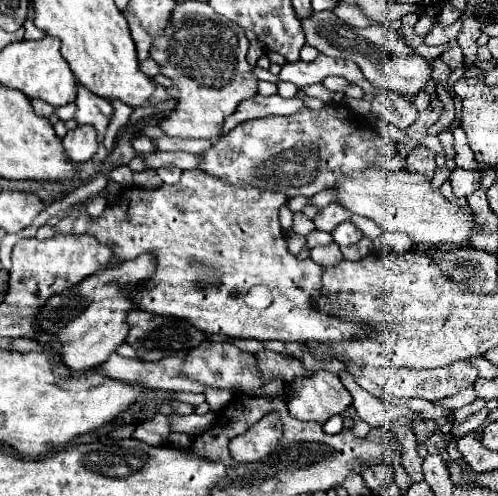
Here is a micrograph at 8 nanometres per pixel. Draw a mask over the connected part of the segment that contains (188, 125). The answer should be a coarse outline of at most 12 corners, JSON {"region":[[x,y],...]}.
{"region":[[185,1],[151,47],[181,89],[161,123],[221,137],[257,95],[249,39],[207,3]]}

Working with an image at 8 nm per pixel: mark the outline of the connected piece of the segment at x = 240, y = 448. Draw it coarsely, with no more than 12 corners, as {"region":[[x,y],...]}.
{"region":[[272,411],[233,437],[235,461],[259,461],[278,447],[282,422]]}

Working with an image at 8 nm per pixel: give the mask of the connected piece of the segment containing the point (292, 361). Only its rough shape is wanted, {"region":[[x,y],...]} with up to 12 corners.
{"region":[[263,349],[257,353],[265,377],[291,383],[309,375],[289,354]]}

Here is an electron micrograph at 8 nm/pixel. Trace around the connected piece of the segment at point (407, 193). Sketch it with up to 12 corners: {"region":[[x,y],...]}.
{"region":[[365,169],[337,201],[415,243],[463,243],[471,207],[421,173]]}

